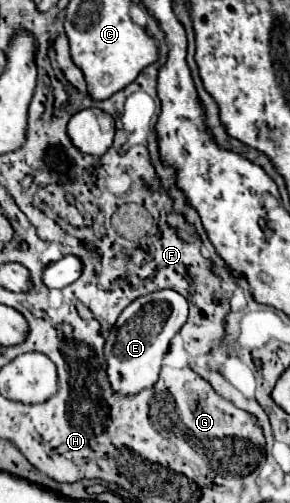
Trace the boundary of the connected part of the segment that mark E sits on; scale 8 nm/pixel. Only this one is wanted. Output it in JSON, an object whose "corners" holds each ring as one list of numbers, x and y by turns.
{"corners":[[161,289,137,297,117,319,111,335,107,337,107,377,111,387,123,395,135,395,141,389,151,387,161,369,163,355,169,349,169,341,187,321,187,299,173,289]]}

